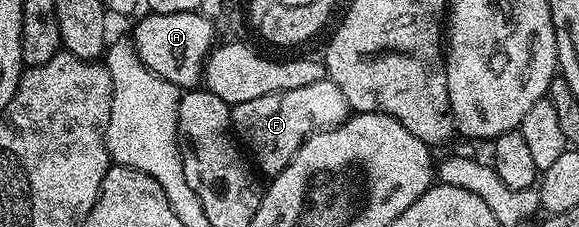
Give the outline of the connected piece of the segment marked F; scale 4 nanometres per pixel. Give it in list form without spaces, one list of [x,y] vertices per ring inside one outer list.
[[[323,79],[316,83],[308,83],[304,87],[292,87],[290,91],[260,95],[260,99],[248,99],[248,103],[235,105],[230,110],[230,124],[237,140],[248,150],[253,164],[259,170],[262,168],[267,175],[273,175],[284,171],[286,164],[293,159],[298,148],[311,133],[320,129],[333,129],[334,126],[342,124],[351,113],[348,99],[344,99],[344,91],[340,91],[340,87],[336,87],[334,81]]]

